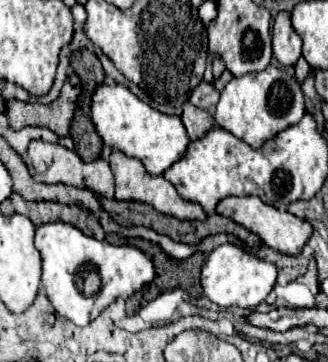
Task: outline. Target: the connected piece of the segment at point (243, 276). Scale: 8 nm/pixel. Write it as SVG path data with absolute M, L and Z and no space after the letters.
M228 243L228 245L220 245L218 249L214 249L208 255L206 265L202 269L200 283L202 283L204 295L220 307L236 305L236 307L244 307L244 309L254 309L272 291L272 287L276 283L276 267L274 267L274 263L262 261L262 259L246 253L244 249Z

